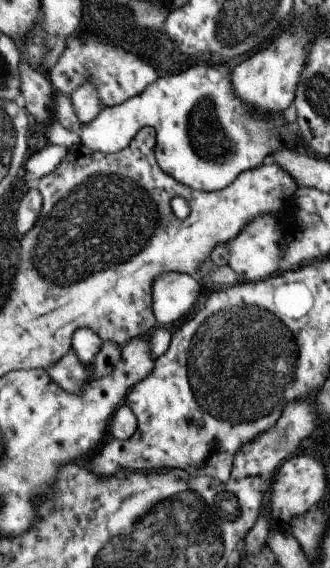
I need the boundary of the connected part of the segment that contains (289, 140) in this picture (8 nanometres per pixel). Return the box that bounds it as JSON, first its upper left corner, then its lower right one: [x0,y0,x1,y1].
[78,64,300,191]

